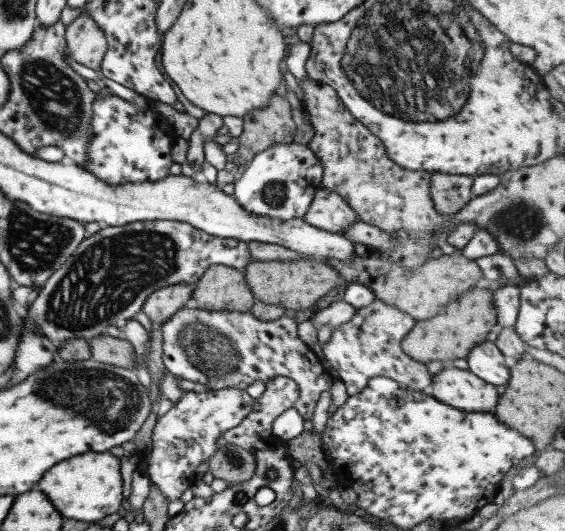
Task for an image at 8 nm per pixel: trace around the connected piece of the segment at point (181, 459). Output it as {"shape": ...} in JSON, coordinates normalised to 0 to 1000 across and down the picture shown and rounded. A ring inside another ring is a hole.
{"shape":[[[398,731],[388,734],[366,734],[349,740],[342,736],[324,736],[313,757],[292,776],[287,783],[276,787],[276,797],[267,815],[267,849],[264,861],[248,864],[246,879],[257,900],[264,895],[267,911],[273,911],[285,930],[299,944],[317,940],[322,927],[327,927],[350,895],[345,883],[358,870],[368,870],[370,863],[382,853],[393,814],[419,802],[448,765],[450,753],[441,748],[432,734],[416,731]]]}

